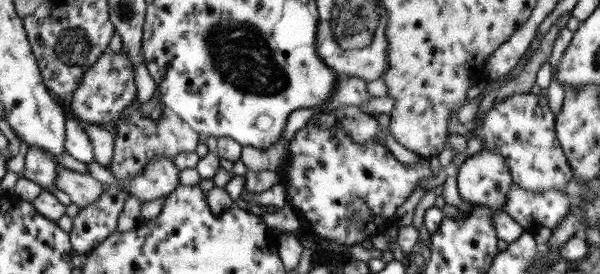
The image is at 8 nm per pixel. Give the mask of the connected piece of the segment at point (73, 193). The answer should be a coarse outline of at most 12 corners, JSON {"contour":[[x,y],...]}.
{"contour":[[57,168],[55,189],[82,208],[94,202],[103,183],[86,173]]}

